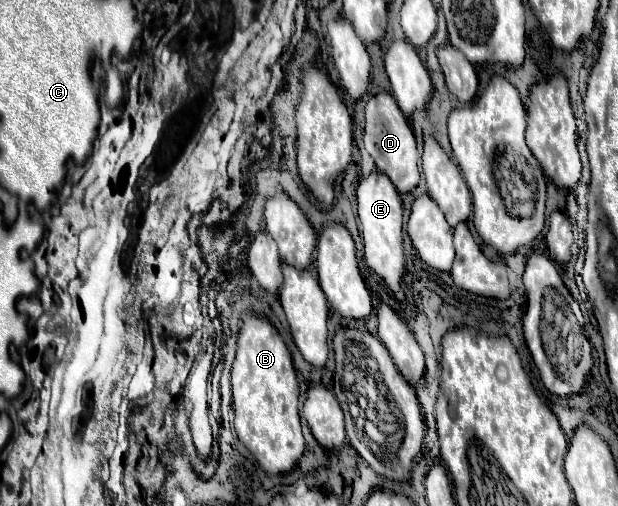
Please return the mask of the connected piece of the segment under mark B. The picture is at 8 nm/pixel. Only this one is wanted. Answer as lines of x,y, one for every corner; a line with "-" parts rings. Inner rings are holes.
245,314
237,338
237,356
231,370
231,390
237,438
255,456
267,474
285,474
305,452
299,422
299,384
291,354
275,326
255,314

